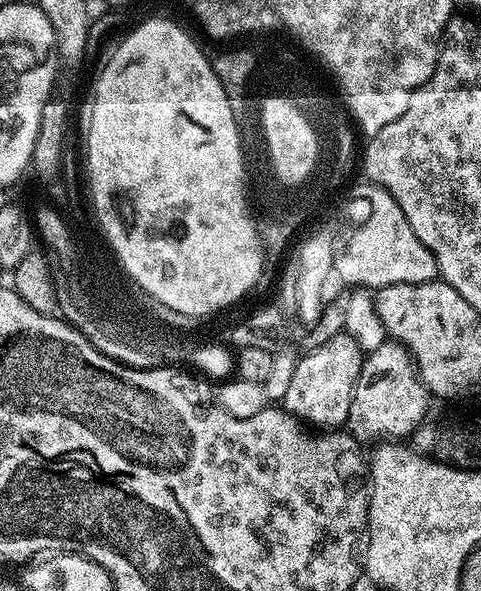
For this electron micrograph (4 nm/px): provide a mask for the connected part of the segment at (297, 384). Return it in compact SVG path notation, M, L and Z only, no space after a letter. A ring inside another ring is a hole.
M342 334L331 338L323 346L314 348L304 353L296 361L294 373L291 376L291 382L288 383L287 392L283 399L283 407L286 412L292 412L294 416L302 421L313 423L315 426L341 426L348 421L351 402L355 394L357 379L361 373L363 363L363 349L360 344L350 334Z

